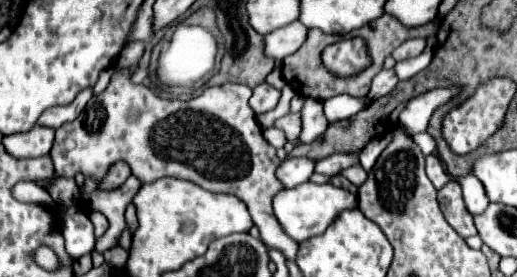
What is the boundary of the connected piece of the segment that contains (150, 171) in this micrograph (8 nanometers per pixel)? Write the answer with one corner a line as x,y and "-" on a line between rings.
132,69
114,73
104,93
92,97
90,103
74,121
56,129
54,147
50,151
54,163
54,175
74,177
76,173
84,173
84,177
90,177
96,181
96,185
100,185
110,165
124,161
128,163
132,175
138,177
142,183
152,183
160,177
180,177
204,187
206,191
232,193
246,203
250,217
260,231
260,239
268,247
280,249
286,259
294,259
298,251
298,243
282,231
270,205
272,203
270,199
282,189
280,181
276,179
276,169
280,165
280,159
276,157
276,149
264,139
262,127
256,123
256,115
248,105
252,89
240,83
226,83
220,87
208,87
202,95
190,101
170,101
156,97
144,85
134,85
130,81
130,75

